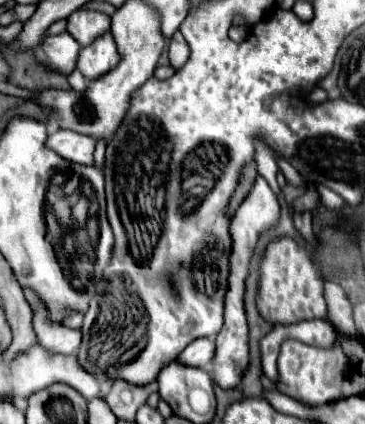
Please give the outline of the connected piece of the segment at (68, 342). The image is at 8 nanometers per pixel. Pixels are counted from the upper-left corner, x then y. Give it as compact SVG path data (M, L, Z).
M30 287L22 289L24 295L32 295L36 299L34 311L34 331L38 337L38 343L54 353L76 353L80 347L80 329L64 327L62 323L48 321L48 313L42 305L42 299L38 299L38 293L34 293Z

